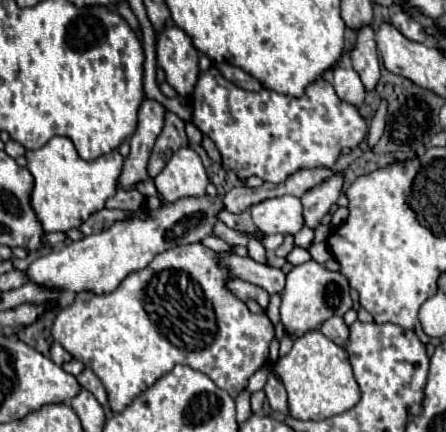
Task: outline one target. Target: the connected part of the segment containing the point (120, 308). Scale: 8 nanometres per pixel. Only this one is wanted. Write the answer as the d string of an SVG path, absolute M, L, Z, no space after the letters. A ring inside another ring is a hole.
M201 243L173 247L157 255L145 269L127 275L111 293L77 293L75 301L57 313L51 335L73 359L85 363L103 381L113 413L131 405L137 395L151 387L159 377L167 375L177 363L205 373L217 387L225 389L231 397L237 397L247 387L247 379L263 367L269 357L269 343L275 331L265 313L251 313L247 305L225 287L225 279L229 279L229 275L225 275L223 267L217 267L215 251Z

